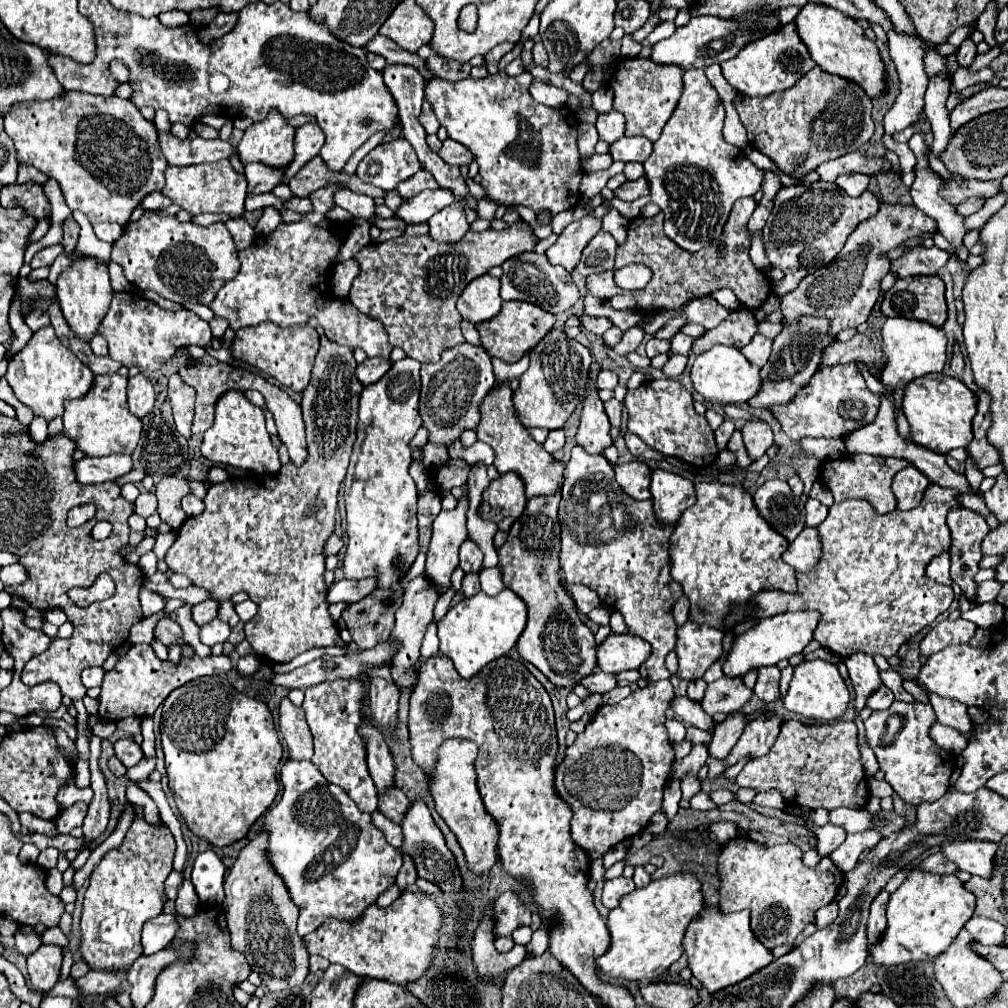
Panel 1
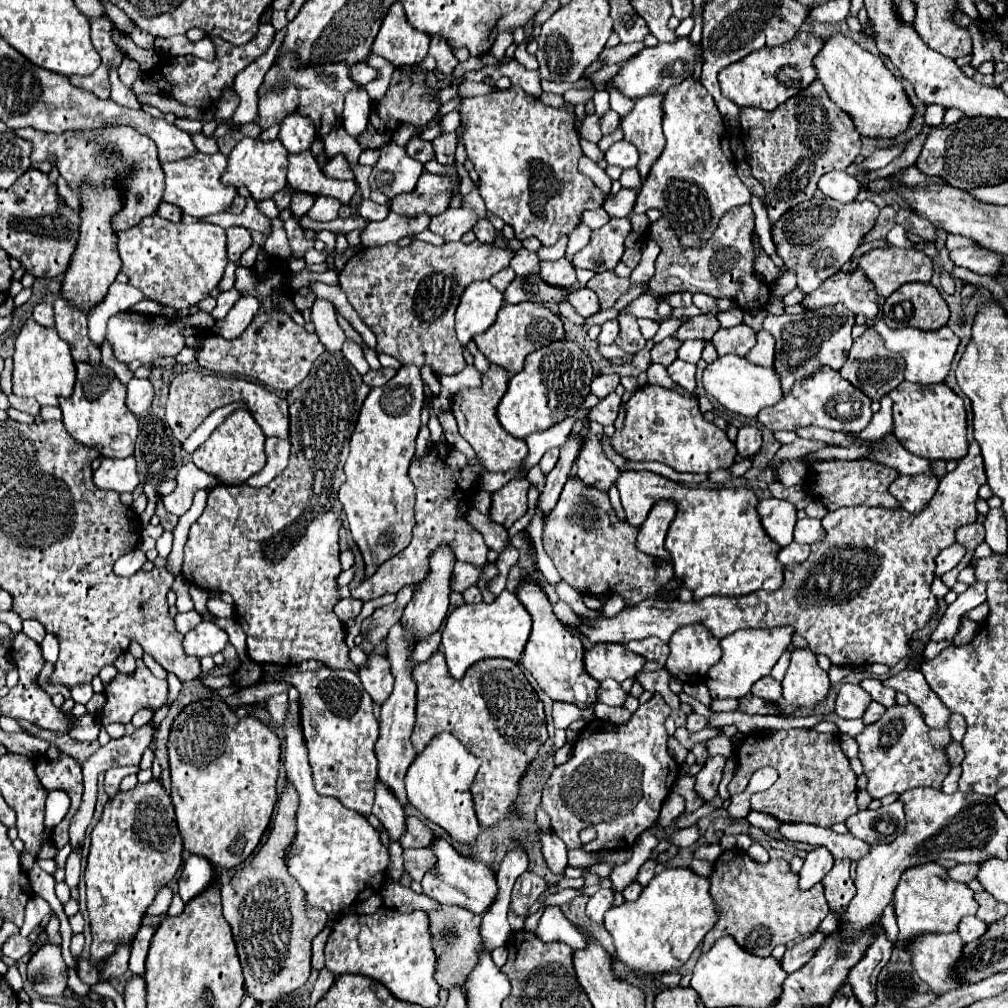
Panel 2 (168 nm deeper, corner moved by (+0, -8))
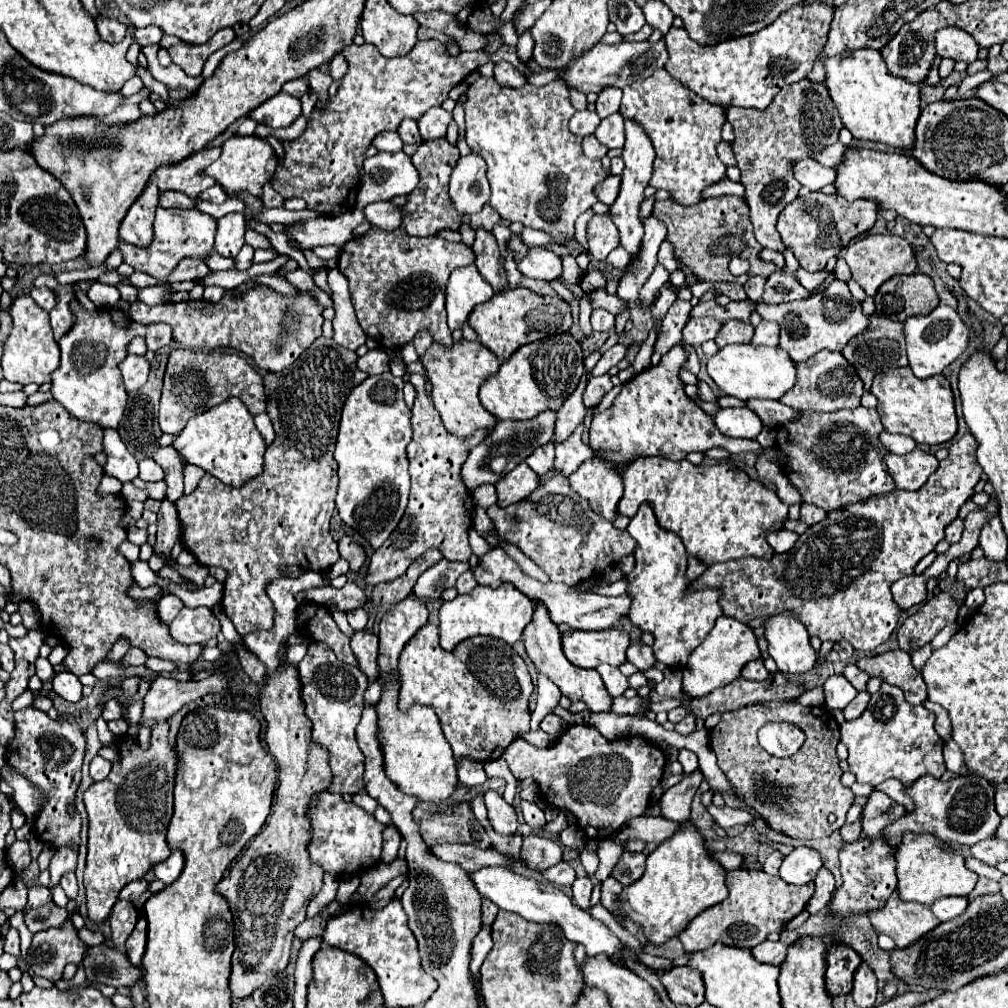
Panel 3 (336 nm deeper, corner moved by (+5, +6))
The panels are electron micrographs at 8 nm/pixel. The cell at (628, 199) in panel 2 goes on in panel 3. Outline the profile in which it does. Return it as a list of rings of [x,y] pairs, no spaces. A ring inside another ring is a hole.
[[[610,175],[606,177],[598,187],[596,187],[596,197],[606,203],[606,205],[612,205],[618,197],[618,185],[620,185],[620,177],[618,175]]]

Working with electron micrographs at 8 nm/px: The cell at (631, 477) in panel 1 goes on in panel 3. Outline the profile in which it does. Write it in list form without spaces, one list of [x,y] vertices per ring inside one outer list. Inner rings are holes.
[[[638,457],[626,467],[622,477],[624,495],[618,511],[634,517],[642,501],[652,501],[660,527],[678,533],[686,553],[704,565],[710,567],[712,563],[738,561],[744,557],[770,561],[774,557],[774,549],[770,549],[766,537],[782,527],[788,505],[784,505],[774,491],[750,479],[746,471],[728,463],[700,467],[686,459],[674,463],[662,457]]]

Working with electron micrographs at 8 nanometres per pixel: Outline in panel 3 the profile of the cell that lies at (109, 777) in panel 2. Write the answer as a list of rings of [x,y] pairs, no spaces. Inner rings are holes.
[[[100,755],[94,757],[90,763],[90,775],[94,781],[102,781],[110,773],[110,769],[112,769],[112,763]]]

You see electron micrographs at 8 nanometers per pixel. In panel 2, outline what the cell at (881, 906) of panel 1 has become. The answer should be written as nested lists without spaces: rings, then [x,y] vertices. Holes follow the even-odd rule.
[[[881,933],[869,945],[863,959],[849,971],[847,983],[853,987],[853,993],[863,1007],[873,1007],[875,1005],[877,975],[883,969],[883,965],[889,961],[891,951],[893,951],[893,945],[887,941],[885,933]]]

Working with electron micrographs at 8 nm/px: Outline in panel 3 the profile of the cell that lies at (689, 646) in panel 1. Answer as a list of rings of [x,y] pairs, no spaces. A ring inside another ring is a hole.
[[[642,503],[638,513],[630,519],[628,533],[636,539],[638,549],[634,553],[636,567],[628,577],[628,593],[632,595],[630,621],[656,637],[652,645],[654,655],[660,663],[668,667],[684,667],[692,651],[706,639],[712,631],[716,619],[722,615],[718,605],[718,589],[702,589],[686,593],[686,551],[678,535],[666,533],[654,515],[650,503]]]

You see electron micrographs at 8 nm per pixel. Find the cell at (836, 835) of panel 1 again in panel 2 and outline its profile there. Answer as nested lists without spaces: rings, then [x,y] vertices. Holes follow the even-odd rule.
[[[817,847],[811,853],[807,853],[805,863],[799,871],[799,887],[801,889],[811,889],[811,885],[819,883],[833,867],[831,853],[825,847]]]

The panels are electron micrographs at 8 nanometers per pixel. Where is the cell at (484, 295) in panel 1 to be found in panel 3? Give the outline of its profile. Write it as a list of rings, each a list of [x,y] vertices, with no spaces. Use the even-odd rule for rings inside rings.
[[[476,265],[454,269],[446,287],[446,311],[448,311],[448,327],[462,329],[468,321],[472,309],[480,303],[486,303],[494,295],[490,283],[480,275]]]

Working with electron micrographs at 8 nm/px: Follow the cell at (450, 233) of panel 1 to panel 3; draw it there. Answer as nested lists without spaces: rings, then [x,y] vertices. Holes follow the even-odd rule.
[[[474,153],[460,157],[450,177],[450,201],[454,209],[464,217],[470,217],[480,213],[488,199],[490,185],[486,179],[486,163]]]

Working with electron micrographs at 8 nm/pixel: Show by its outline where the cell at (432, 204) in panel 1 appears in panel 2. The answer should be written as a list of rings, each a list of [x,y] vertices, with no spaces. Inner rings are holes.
[[[391,213],[383,221],[371,221],[361,231],[361,245],[363,247],[379,247],[387,243],[397,243],[401,237],[413,237],[429,227],[431,217],[417,215],[413,219],[407,219],[403,215]]]

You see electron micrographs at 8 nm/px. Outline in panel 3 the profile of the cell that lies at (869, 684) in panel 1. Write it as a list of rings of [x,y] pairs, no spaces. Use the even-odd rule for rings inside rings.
[[[832,675],[828,677],[828,681],[824,683],[824,695],[826,695],[826,705],[828,709],[844,709],[856,695],[856,689],[852,687],[852,683],[844,677],[844,675]],[[836,679],[844,681],[838,683]],[[840,685],[840,687],[838,687]]]

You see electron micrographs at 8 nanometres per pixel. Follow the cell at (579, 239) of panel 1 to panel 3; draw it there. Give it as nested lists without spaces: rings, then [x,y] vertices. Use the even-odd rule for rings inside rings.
[[[534,247],[518,265],[518,269],[532,279],[544,279],[552,281],[562,275],[562,263],[560,257],[544,247]]]

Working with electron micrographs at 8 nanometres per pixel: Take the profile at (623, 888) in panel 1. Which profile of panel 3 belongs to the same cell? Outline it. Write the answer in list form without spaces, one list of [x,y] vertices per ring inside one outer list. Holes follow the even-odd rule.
[[[586,875],[582,879],[576,879],[572,885],[572,895],[574,895],[574,903],[580,909],[590,909],[590,893],[592,893],[592,879]]]

